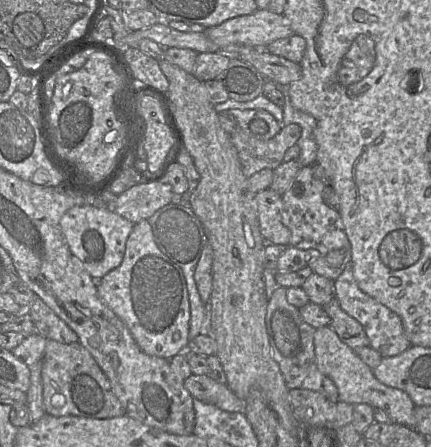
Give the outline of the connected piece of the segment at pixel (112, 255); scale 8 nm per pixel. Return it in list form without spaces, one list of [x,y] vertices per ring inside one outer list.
[[[80,205],[63,215],[60,226],[70,251],[95,280],[100,280],[123,261],[126,242],[134,224],[108,208]]]

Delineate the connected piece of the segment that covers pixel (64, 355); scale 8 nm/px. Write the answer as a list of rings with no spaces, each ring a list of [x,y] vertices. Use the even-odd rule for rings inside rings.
[[[47,340],[44,356],[42,358],[41,379],[43,385],[43,404],[47,414],[60,416],[81,416],[95,419],[108,419],[125,415],[125,410],[113,393],[111,384],[97,364],[90,352],[79,342],[66,344],[55,340]],[[59,393],[65,398],[62,407],[52,403],[54,394]]]

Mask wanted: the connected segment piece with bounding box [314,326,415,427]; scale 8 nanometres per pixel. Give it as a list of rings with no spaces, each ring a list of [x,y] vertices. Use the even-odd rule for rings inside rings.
[[[323,326],[315,330],[314,351],[318,370],[335,383],[340,401],[352,405],[368,404],[373,409],[385,411],[395,423],[414,427],[415,404],[408,394],[378,381],[373,369],[367,366],[354,350],[342,342],[330,326]]]

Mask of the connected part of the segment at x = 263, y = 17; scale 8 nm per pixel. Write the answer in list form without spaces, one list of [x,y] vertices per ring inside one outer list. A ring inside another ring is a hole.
[[[269,9],[237,16],[205,29],[206,36],[219,47],[253,46],[266,48],[271,42],[289,37],[293,30],[283,14]]]

